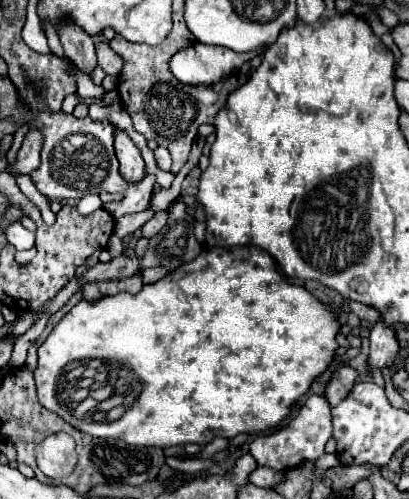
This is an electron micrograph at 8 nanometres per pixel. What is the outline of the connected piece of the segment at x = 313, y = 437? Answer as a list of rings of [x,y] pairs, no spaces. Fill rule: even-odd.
[[[311,395],[311,397],[307,397],[307,401],[299,409],[299,413],[283,429],[275,431],[275,433],[269,433],[269,435],[257,435],[251,441],[251,455],[263,467],[271,467],[275,471],[285,471],[285,467],[273,467],[273,465],[289,465],[287,469],[291,469],[291,467],[297,467],[299,463],[315,461],[317,457],[325,455],[325,443],[331,439],[331,431],[333,431],[333,427],[331,427],[331,407],[329,407],[327,399],[323,395]]]

